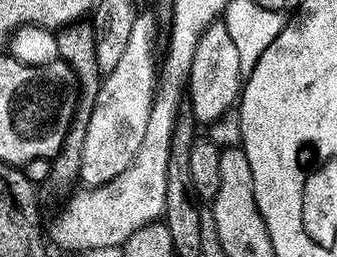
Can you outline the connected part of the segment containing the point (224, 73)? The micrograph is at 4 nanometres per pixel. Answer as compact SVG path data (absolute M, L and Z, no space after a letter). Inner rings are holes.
M218 22L207 29L195 50L195 62L187 85L187 104L198 125L213 124L229 111L238 107L243 95L243 77L239 66L239 50L231 42L231 34L224 23Z

